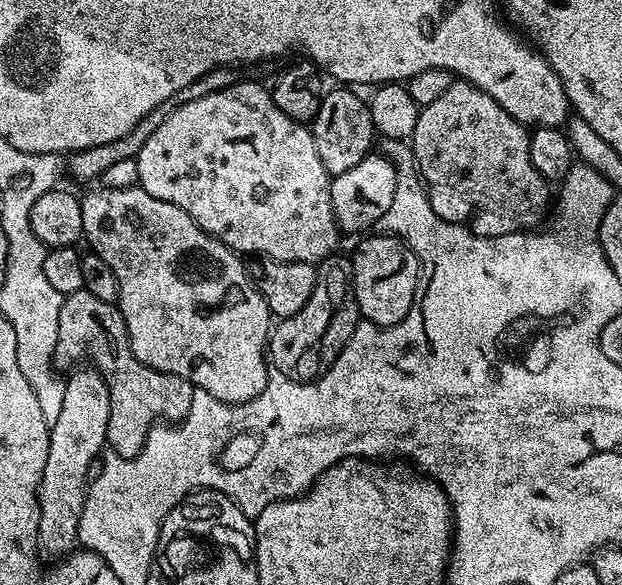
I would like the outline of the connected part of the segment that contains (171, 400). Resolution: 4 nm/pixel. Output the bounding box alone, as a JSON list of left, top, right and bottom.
[55,289,196,457]

